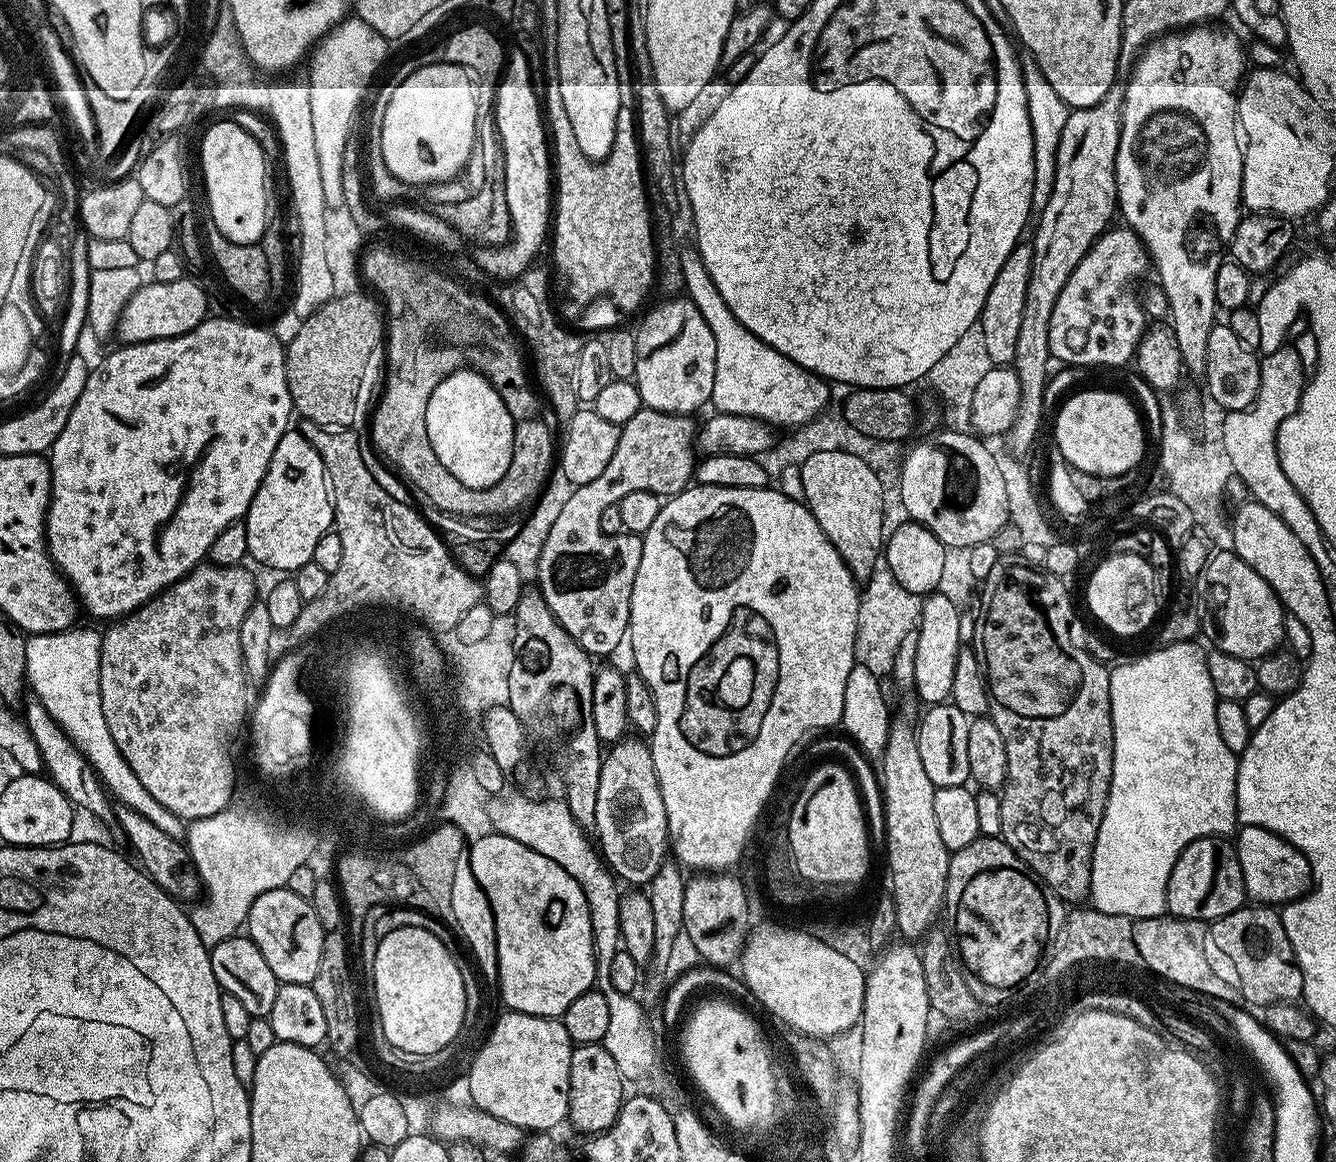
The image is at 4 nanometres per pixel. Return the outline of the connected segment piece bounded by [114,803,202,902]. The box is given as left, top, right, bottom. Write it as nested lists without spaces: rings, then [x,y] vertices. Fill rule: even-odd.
[[[117,803],[115,805],[115,823],[120,824],[124,831],[124,836],[128,839],[133,850],[136,851],[135,859],[139,867],[147,874],[166,895],[172,897],[177,902],[184,900],[195,901],[201,895],[202,885],[200,876],[196,873],[196,867],[193,866],[188,849],[181,841],[175,840],[174,837],[166,834],[164,830],[158,830],[158,826],[153,826],[142,814],[135,813],[126,805]]]

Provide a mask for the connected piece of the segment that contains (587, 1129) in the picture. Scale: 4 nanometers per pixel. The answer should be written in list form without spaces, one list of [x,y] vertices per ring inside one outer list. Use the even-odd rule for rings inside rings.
[[[603,1043],[598,1044],[577,1044],[572,1049],[570,1058],[570,1106],[568,1107],[569,1125],[573,1124],[578,1131],[583,1134],[595,1134],[605,1132],[618,1118],[620,1108],[626,1099],[626,1081],[624,1075],[618,1070],[618,1065],[614,1062],[614,1057],[610,1055],[610,1050],[604,1048]]]

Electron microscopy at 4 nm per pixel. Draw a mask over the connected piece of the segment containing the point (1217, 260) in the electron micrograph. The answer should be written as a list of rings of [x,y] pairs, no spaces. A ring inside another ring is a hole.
[[[1197,26],[1195,28],[1185,28],[1179,32],[1169,32],[1167,36],[1162,36],[1158,40],[1152,41],[1151,44],[1145,47],[1144,51],[1141,52],[1139,60],[1136,61],[1132,66],[1130,75],[1127,77],[1128,84],[1123,85],[1124,90],[1124,105],[1120,111],[1120,137],[1118,138],[1118,158],[1116,159],[1116,199],[1118,201],[1118,212],[1122,217],[1124,215],[1123,223],[1138,234],[1138,238],[1144,244],[1144,247],[1148,250],[1150,257],[1151,267],[1154,272],[1160,275],[1158,280],[1158,287],[1163,290],[1168,299],[1168,310],[1170,313],[1170,323],[1174,330],[1174,338],[1178,338],[1178,350],[1182,350],[1182,358],[1184,359],[1184,367],[1189,373],[1192,372],[1196,375],[1196,378],[1203,377],[1204,371],[1206,370],[1206,342],[1210,342],[1210,330],[1218,322],[1218,305],[1216,302],[1216,295],[1214,294],[1214,278],[1218,274],[1218,266],[1224,263],[1226,259],[1226,249],[1231,245],[1232,235],[1234,230],[1238,226],[1238,222],[1242,218],[1242,201],[1240,198],[1240,187],[1242,186],[1242,166],[1244,165],[1244,153],[1242,151],[1242,140],[1238,135],[1238,121],[1236,119],[1236,101],[1238,99],[1238,93],[1242,87],[1242,81],[1246,75],[1246,48],[1243,44],[1240,45],[1234,37],[1228,32],[1223,32],[1220,28],[1212,28],[1216,26]]]

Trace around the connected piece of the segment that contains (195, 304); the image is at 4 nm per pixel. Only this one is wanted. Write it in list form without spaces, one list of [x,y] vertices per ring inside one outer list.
[[[191,278],[161,284],[146,282],[124,307],[124,315],[120,317],[118,325],[118,336],[121,336],[124,344],[174,338],[194,330],[209,316],[208,296],[204,293],[203,286],[195,284]]]

